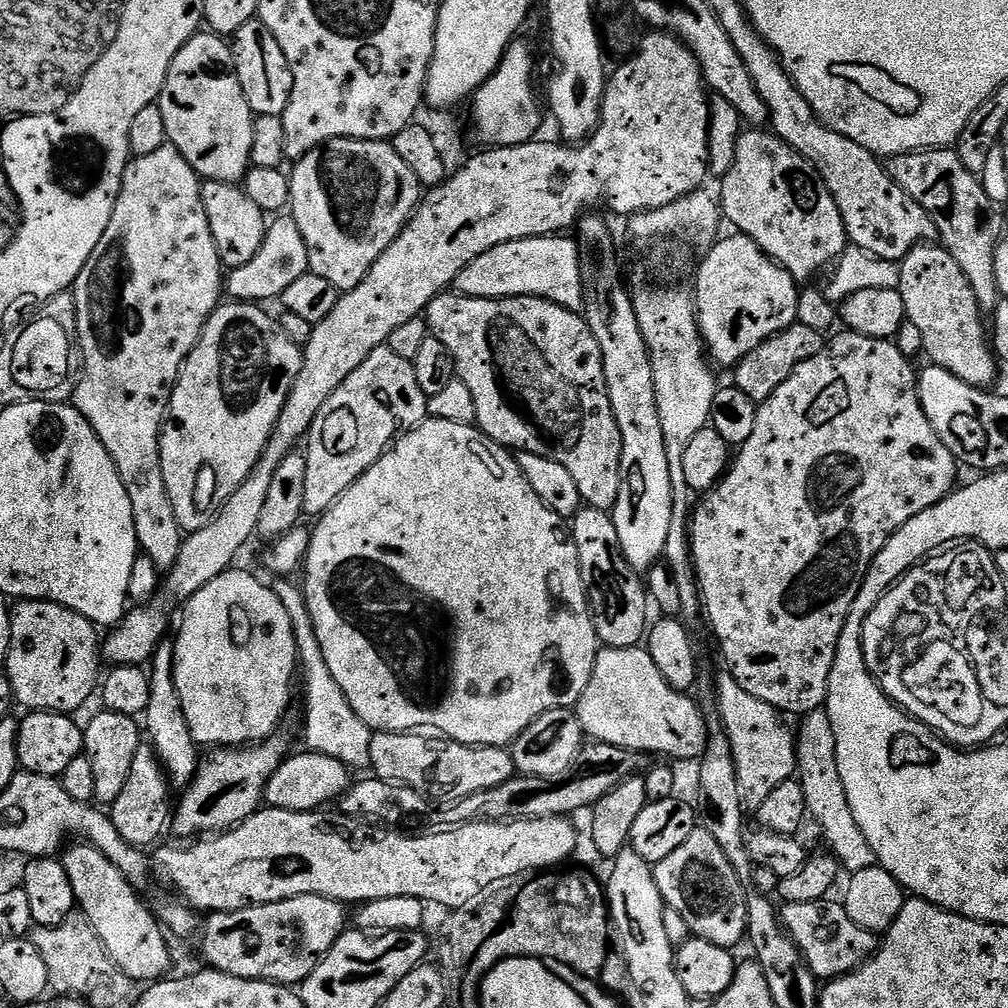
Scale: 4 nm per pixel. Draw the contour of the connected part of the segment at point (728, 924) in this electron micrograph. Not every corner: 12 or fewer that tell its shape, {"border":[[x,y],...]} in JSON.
{"border":[[703,826],[655,865],[693,937],[745,939],[745,885]]}

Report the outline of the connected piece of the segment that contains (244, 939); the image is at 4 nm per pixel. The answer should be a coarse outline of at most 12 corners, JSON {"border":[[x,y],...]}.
{"border":[[302,894],[213,912],[207,967],[299,986],[349,927]]}

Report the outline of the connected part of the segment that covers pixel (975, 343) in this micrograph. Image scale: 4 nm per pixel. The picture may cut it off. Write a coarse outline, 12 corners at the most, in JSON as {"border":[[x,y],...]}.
{"border":[[932,242],[899,261],[923,355],[975,388],[998,361],[962,266]]}

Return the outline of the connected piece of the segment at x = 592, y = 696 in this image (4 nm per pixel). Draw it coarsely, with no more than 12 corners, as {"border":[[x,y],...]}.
{"border":[[601,647],[574,711],[585,737],[704,755],[701,705],[647,647]]}

